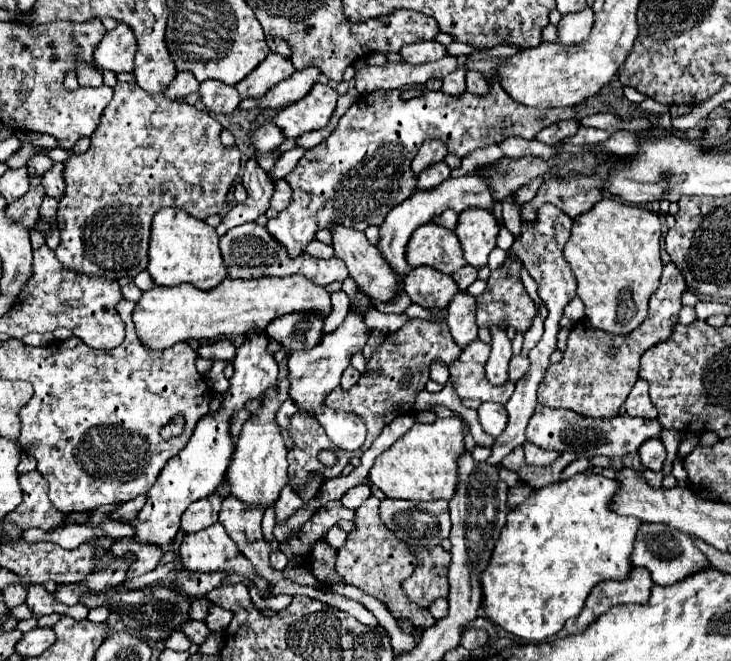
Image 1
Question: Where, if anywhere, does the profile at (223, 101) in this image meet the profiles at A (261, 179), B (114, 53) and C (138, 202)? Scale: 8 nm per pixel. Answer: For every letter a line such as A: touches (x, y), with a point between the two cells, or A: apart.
A: apart
B: apart
C: touches (211, 112)

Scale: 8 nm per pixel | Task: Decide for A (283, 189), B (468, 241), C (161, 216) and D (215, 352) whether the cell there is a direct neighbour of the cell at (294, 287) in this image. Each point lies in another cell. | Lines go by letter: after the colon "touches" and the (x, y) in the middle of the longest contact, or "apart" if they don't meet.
A: apart
B: apart
C: touches (191, 284)
D: touches (220, 339)

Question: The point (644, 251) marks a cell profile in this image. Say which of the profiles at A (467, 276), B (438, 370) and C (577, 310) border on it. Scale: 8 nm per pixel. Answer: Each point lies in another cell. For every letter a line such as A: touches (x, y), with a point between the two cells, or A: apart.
A: apart
B: apart
C: touches (582, 304)

